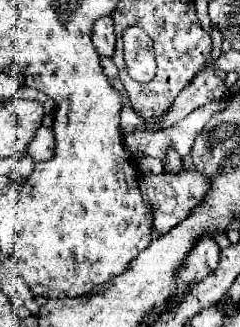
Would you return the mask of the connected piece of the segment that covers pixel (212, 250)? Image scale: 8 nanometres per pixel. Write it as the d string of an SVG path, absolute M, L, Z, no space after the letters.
M203 236L195 248L191 250L185 264L179 268L177 276L185 284L197 284L209 276L209 272L215 272L221 258L221 248L211 236Z

